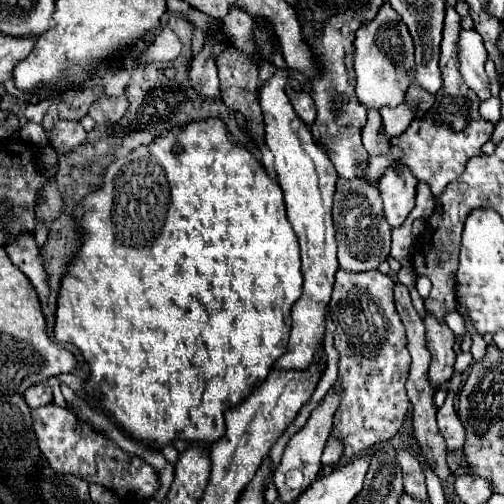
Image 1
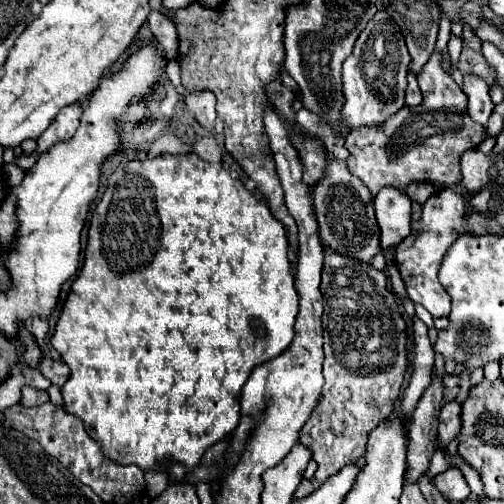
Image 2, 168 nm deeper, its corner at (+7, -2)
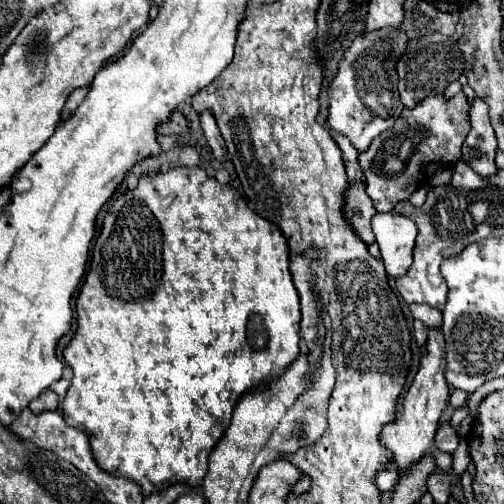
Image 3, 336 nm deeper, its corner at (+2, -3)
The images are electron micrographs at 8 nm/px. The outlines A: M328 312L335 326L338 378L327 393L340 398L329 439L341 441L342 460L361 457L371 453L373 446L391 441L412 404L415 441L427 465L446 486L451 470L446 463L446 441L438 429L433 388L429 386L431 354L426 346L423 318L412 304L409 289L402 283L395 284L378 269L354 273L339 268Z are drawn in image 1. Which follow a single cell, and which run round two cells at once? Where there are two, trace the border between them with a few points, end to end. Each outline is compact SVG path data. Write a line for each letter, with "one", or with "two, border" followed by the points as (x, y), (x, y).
A: two, border (395, 284), (395, 309), (405, 330), (410, 357), (404, 385), (411, 403)

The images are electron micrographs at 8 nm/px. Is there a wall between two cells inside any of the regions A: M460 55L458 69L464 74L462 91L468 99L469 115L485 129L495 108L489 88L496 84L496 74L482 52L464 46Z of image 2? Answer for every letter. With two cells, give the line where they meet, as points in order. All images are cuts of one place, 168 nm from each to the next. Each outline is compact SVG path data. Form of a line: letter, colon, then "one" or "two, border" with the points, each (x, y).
A: two, border (464, 75), (477, 75), (489, 86)

